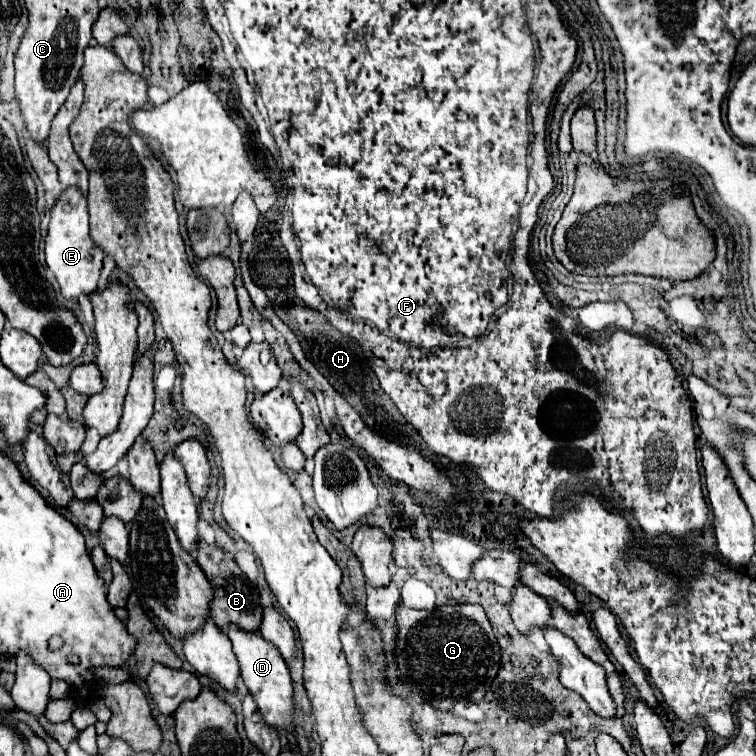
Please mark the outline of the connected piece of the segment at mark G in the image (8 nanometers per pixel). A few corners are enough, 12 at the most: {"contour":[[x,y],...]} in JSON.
{"contour":[[401,602],[399,680],[433,708],[485,698],[501,646],[479,604]]}

